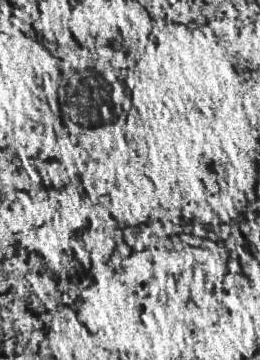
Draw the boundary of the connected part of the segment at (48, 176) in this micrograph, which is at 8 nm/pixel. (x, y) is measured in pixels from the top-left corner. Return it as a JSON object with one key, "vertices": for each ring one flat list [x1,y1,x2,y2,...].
{"vertices":[[55,160,41,162,39,164,39,174,43,178,43,184,49,186,49,188,61,188,69,180,67,170,59,162,55,162]]}

